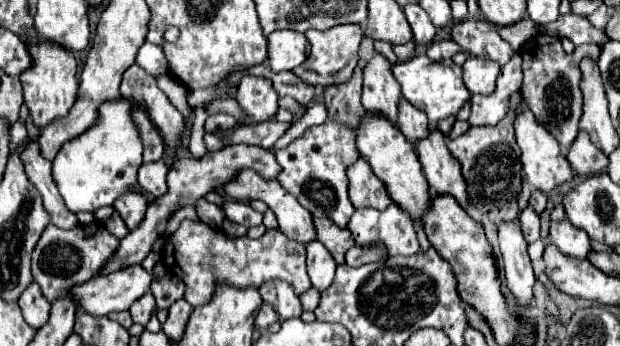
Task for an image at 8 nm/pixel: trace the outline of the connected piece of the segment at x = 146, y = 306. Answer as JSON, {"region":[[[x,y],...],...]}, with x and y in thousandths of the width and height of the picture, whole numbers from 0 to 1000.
{"region":[[[234,847],[224,870],[218,870],[218,882],[211,882],[208,899],[211,899],[211,916],[218,934],[237,939],[247,893],[250,893],[250,858],[247,858],[247,847]]]}

